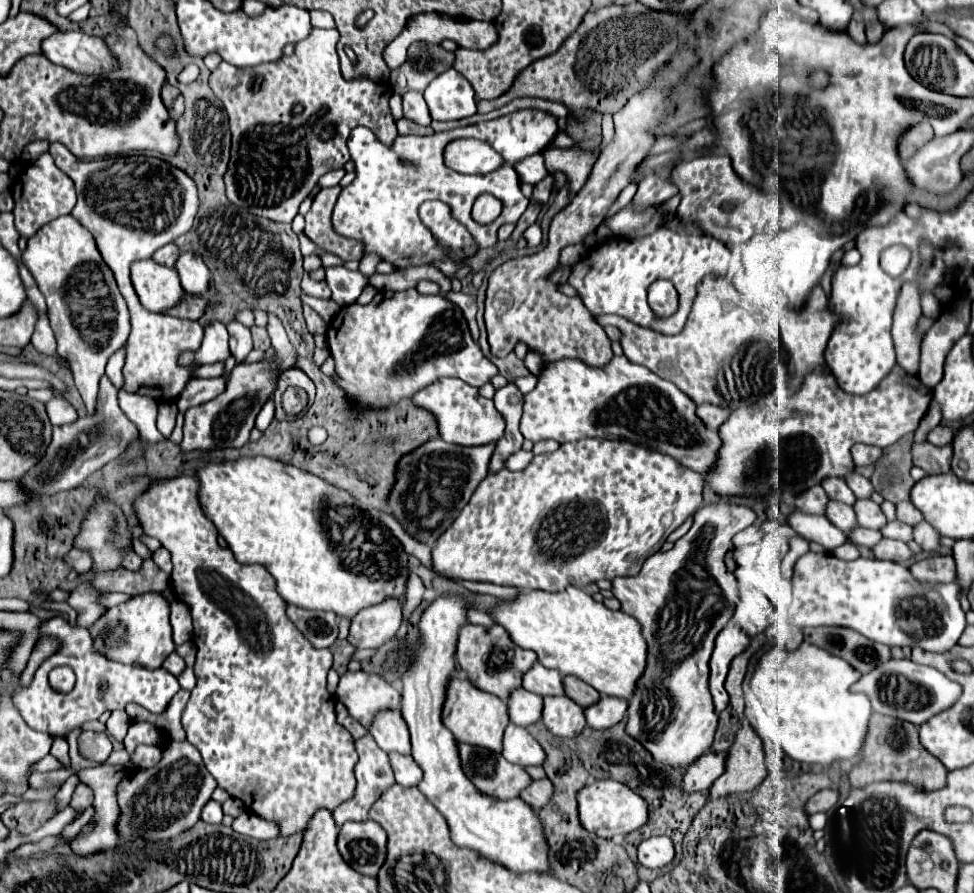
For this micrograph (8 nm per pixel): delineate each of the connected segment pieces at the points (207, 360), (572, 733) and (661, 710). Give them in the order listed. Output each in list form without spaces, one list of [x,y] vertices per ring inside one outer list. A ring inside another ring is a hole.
[[[211,324],[205,328],[200,348],[196,352],[185,351],[179,356],[178,363],[181,366],[193,366],[193,364],[213,364],[213,362],[225,362],[229,354],[227,346],[227,328],[223,324]]]
[[[547,696],[541,722],[559,738],[575,738],[587,726],[583,708],[569,696]]]
[[[707,504],[701,506],[693,516],[691,530],[675,542],[669,552],[651,554],[637,576],[623,576],[613,580],[613,594],[621,602],[621,612],[633,616],[641,624],[641,634],[647,642],[647,666],[643,676],[637,680],[637,688],[629,698],[627,726],[625,732],[637,738],[651,756],[663,766],[685,770],[697,758],[709,752],[713,736],[717,730],[717,714],[713,710],[713,700],[709,698],[709,658],[717,634],[729,624],[733,616],[733,606],[737,606],[739,588],[735,578],[733,562],[733,534],[751,526],[757,516],[747,506],[737,504]]]

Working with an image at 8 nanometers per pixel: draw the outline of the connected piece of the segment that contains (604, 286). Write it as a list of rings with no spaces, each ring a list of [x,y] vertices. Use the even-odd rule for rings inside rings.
[[[659,228],[655,234],[639,240],[611,238],[597,250],[591,250],[585,260],[573,266],[569,284],[579,292],[583,304],[593,316],[617,314],[643,328],[651,328],[661,334],[679,334],[691,312],[697,284],[703,276],[731,276],[741,274],[741,264],[731,264],[731,252],[725,244],[709,236],[685,236],[667,228]],[[665,278],[671,280],[679,292],[679,308],[669,318],[657,318],[647,304],[647,288],[651,282]]]

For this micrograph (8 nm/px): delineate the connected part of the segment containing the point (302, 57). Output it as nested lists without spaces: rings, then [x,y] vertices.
[[[319,30],[295,44],[295,52],[291,56],[283,56],[277,62],[259,64],[253,68],[235,68],[231,64],[219,64],[209,78],[209,86],[213,94],[223,102],[229,128],[233,136],[231,158],[227,164],[227,172],[223,176],[227,198],[247,210],[253,216],[269,218],[273,222],[293,222],[299,204],[307,198],[317,180],[335,168],[343,168],[349,160],[347,138],[355,126],[369,128],[381,142],[391,144],[397,136],[395,120],[391,116],[389,98],[393,94],[391,86],[385,82],[373,82],[365,76],[355,80],[345,80],[339,70],[337,56],[337,30]]]

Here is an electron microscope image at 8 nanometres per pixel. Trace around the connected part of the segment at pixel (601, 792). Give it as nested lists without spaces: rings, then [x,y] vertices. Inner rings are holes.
[[[595,780],[587,786],[583,786],[577,792],[577,812],[581,826],[601,838],[615,838],[625,836],[637,828],[641,828],[647,822],[647,802],[629,786],[621,786],[621,782],[613,780]]]

